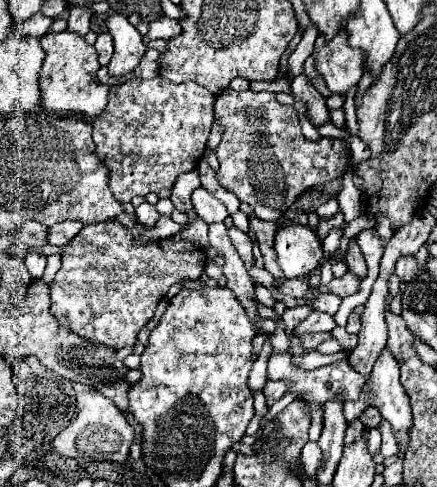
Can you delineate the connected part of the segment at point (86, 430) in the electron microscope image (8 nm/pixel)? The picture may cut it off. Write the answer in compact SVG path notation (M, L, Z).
M87 392L87 394L77 394L75 396L75 406L77 406L77 418L53 440L55 450L61 456L69 458L91 458L91 460L113 460L113 462L125 462L129 458L129 448L135 438L133 426L127 422L125 414L109 402L109 398L97 394L97 392Z

